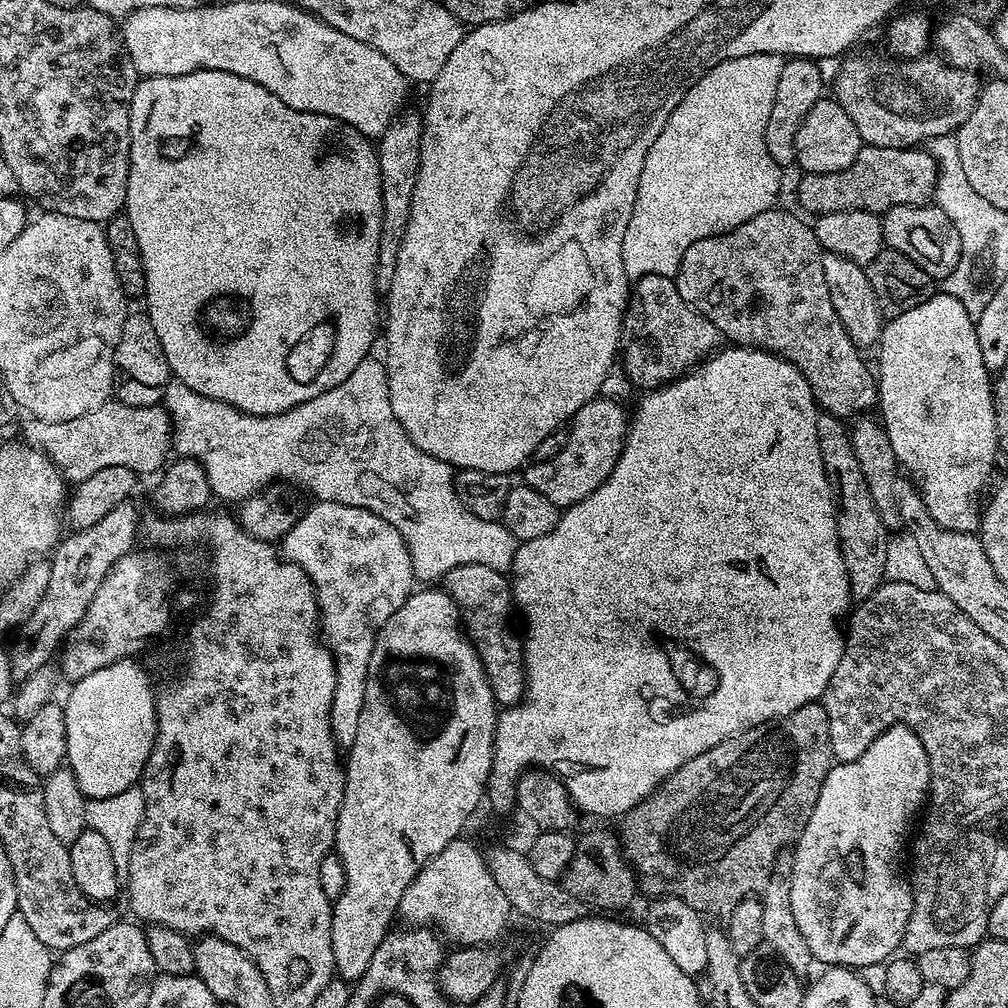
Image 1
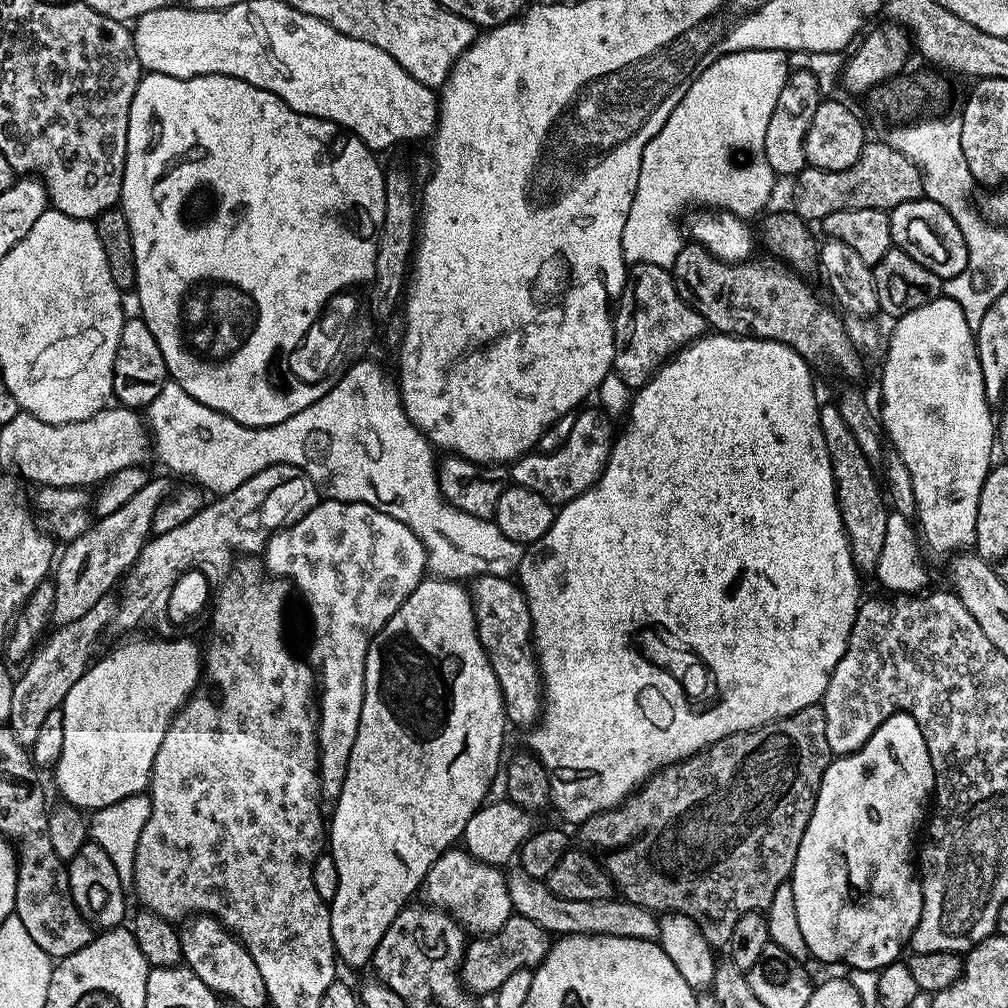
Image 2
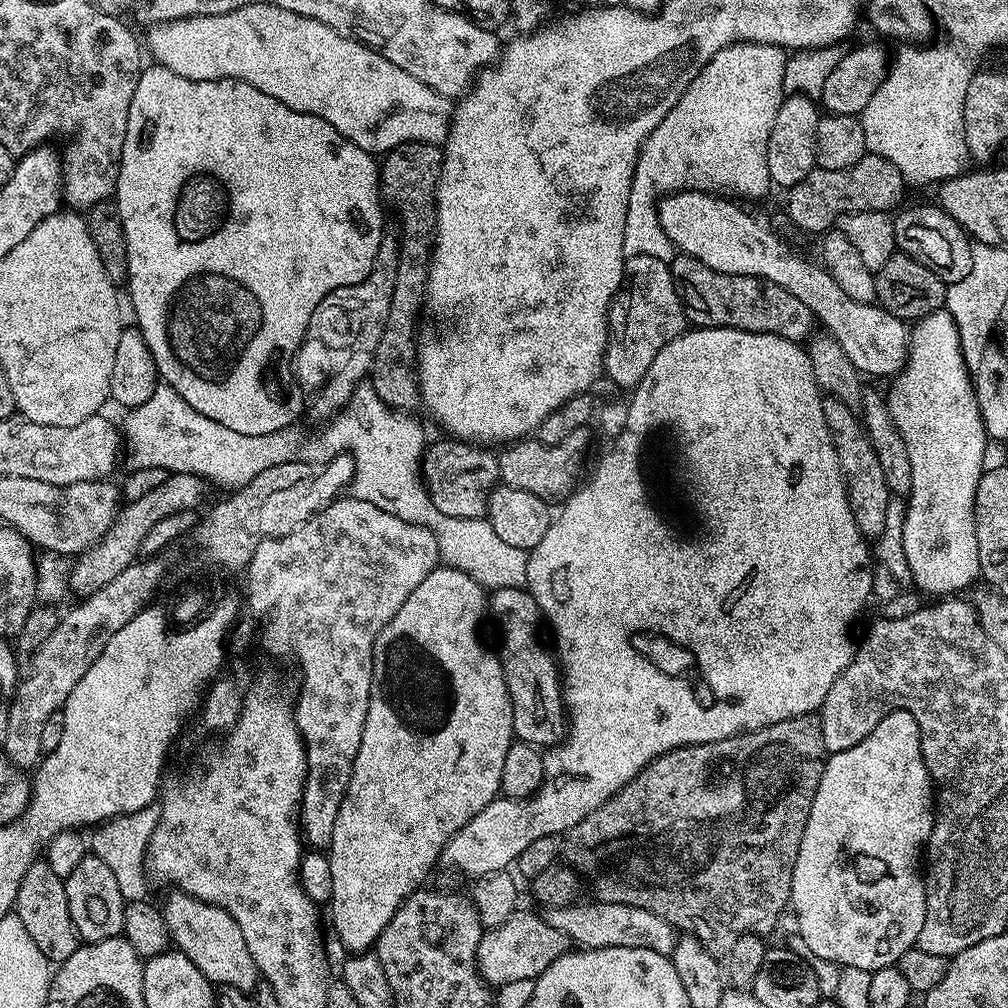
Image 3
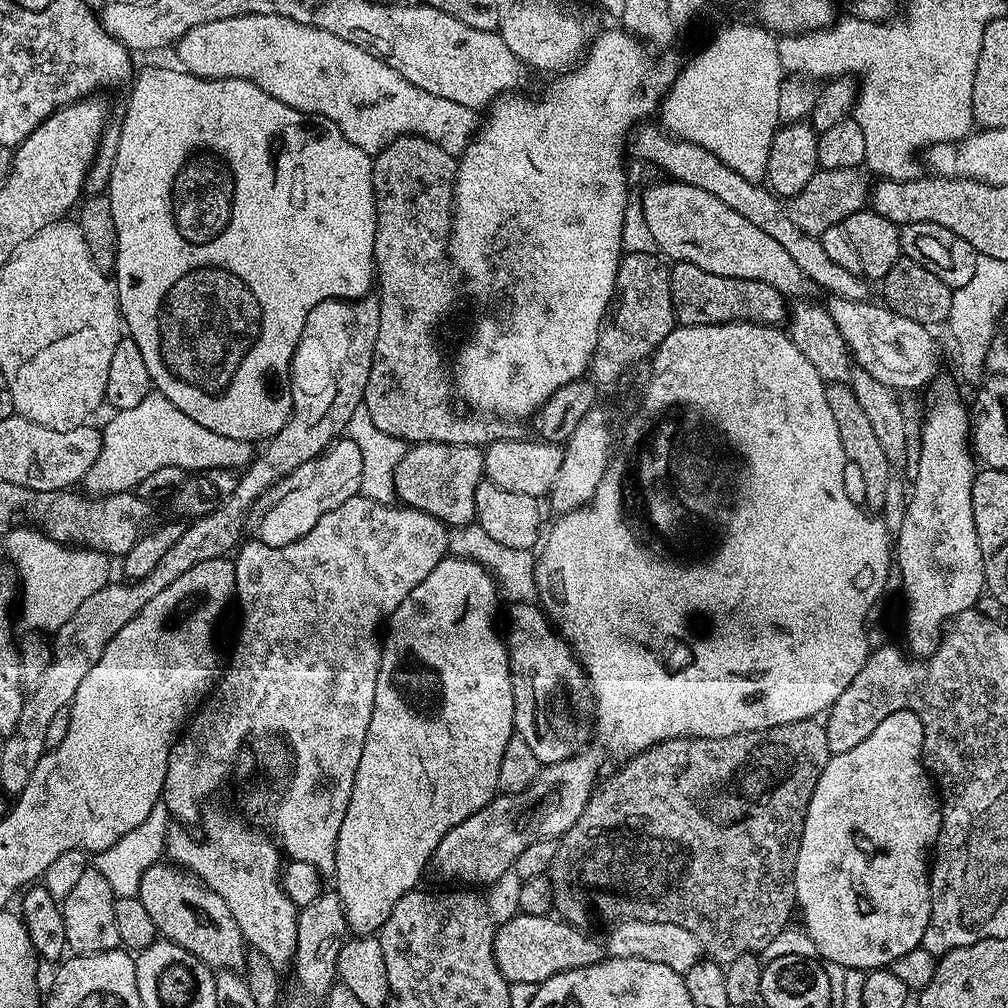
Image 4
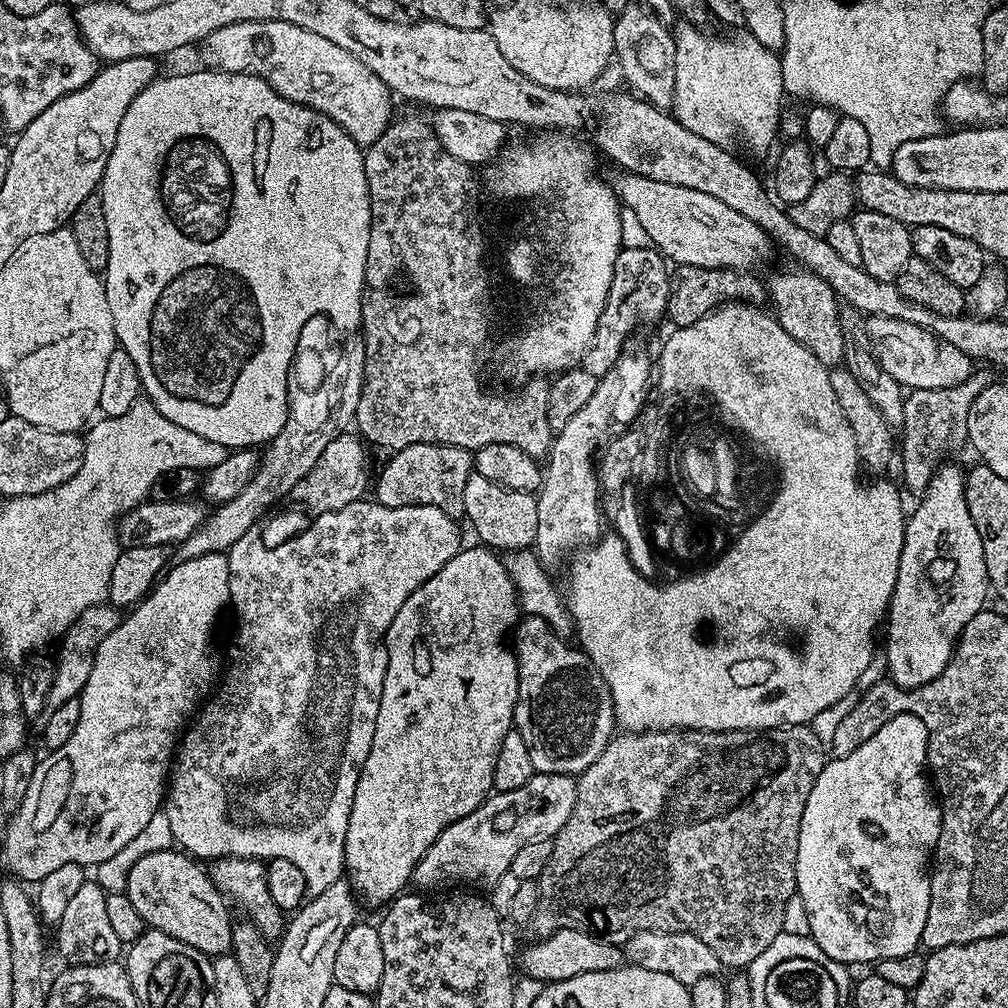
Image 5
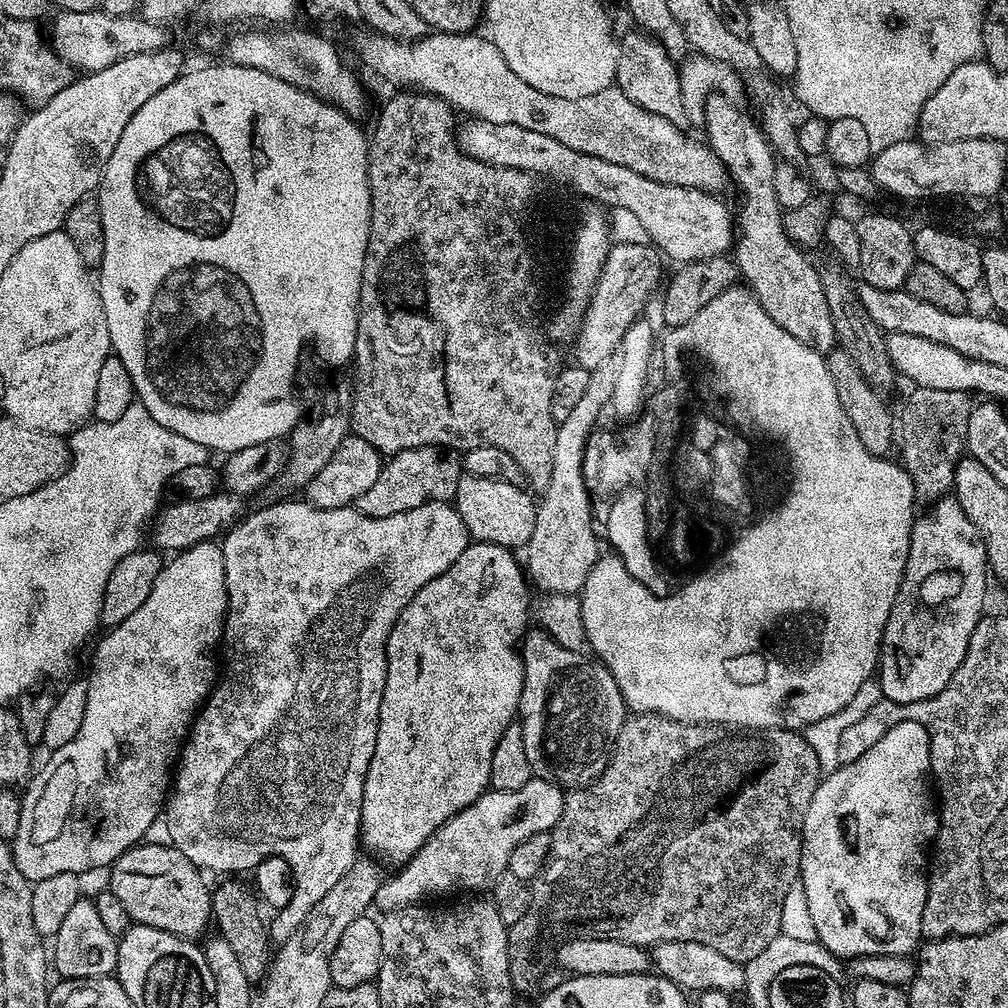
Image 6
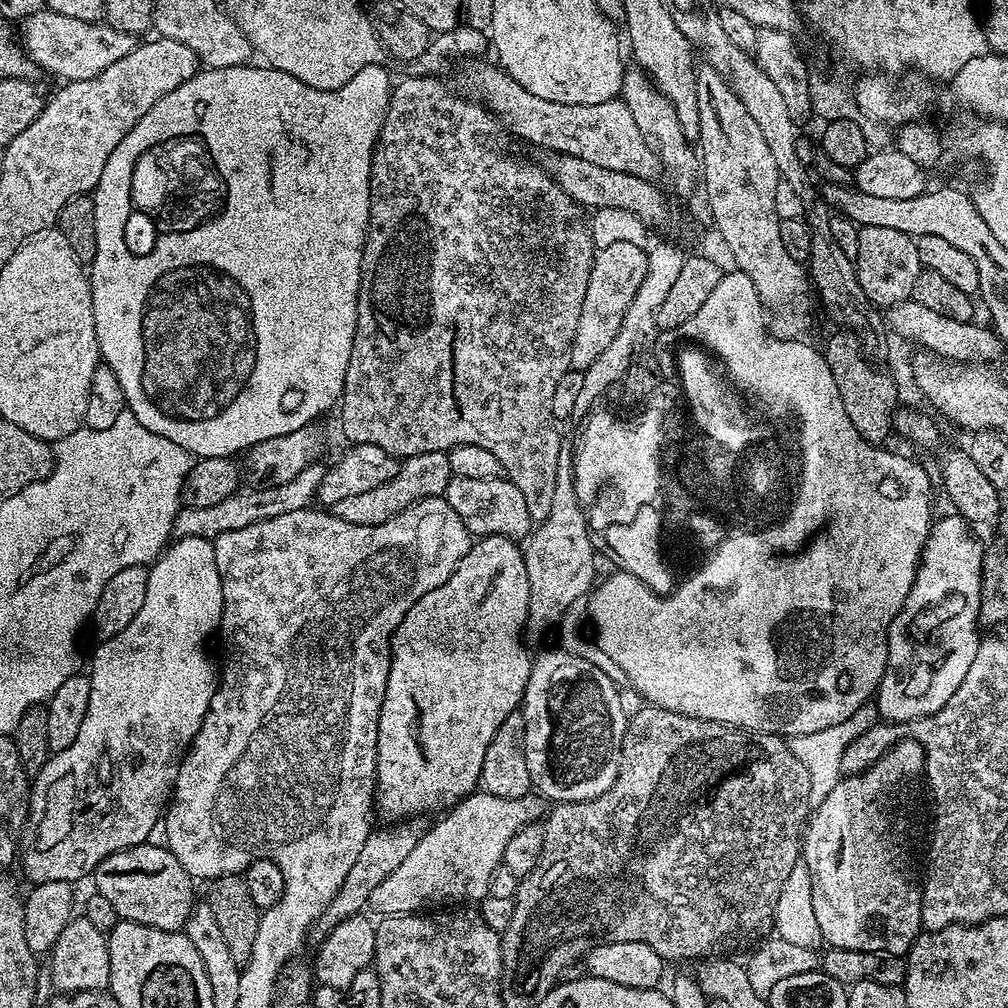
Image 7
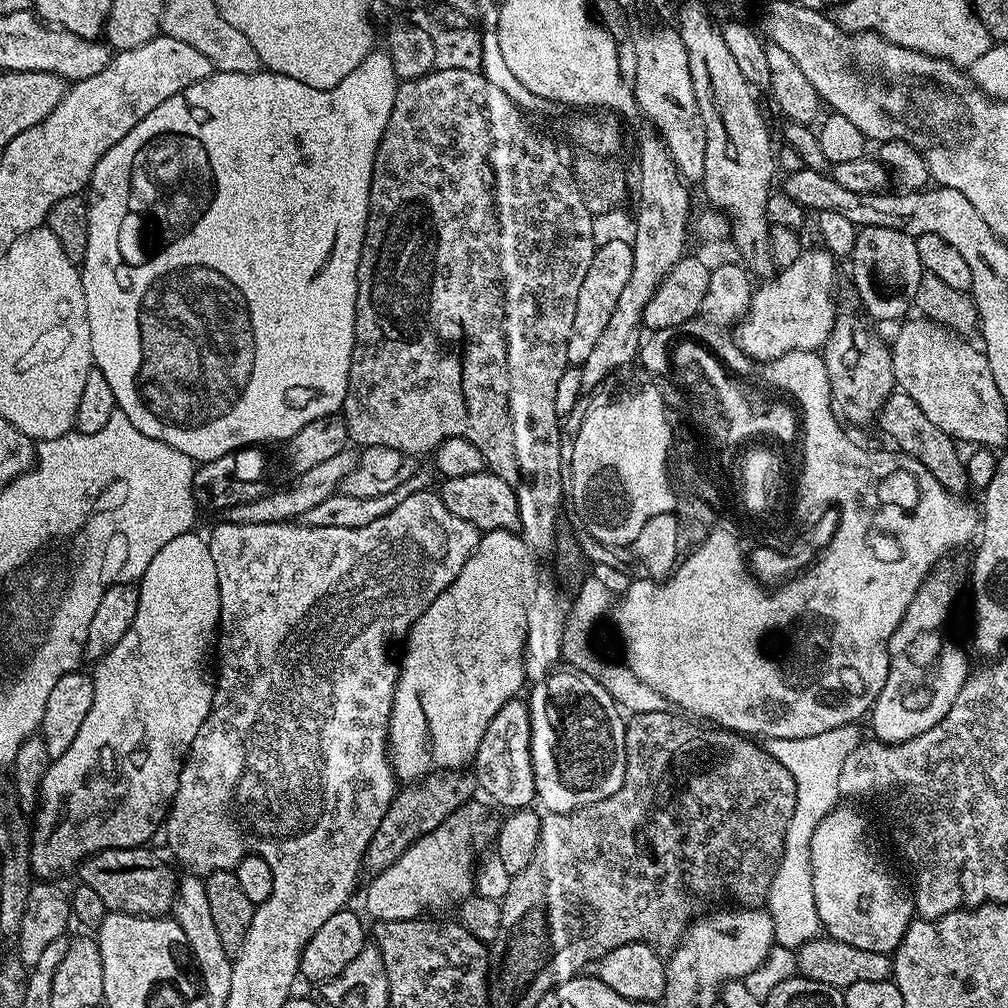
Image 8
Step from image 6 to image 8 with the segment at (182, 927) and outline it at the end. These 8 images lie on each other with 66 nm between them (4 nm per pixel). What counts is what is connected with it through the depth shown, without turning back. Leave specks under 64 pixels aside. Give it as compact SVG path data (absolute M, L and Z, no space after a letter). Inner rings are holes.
M151 847L107 848L88 857L78 869L83 887L94 890L109 912L129 912L135 916L167 917L172 911L176 884L172 872Z

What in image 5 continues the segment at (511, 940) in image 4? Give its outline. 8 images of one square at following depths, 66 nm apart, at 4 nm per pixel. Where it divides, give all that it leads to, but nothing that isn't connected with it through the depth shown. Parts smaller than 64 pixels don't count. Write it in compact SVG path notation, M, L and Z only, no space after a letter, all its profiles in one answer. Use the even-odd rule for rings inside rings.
M558 930L551 936L540 936L533 944L528 944L520 952L520 964L530 978L555 982L574 978L578 974L597 972L598 970L614 970L626 964L624 949L615 939L605 938L599 934L582 930Z

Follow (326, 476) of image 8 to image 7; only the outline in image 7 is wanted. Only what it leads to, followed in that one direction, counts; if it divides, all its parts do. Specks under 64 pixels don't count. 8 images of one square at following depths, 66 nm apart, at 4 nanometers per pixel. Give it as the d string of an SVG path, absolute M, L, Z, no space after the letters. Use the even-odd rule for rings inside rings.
M317 462L308 464L302 474L290 478L290 482L282 482L282 486L266 486L254 488L241 486L230 498L215 503L214 506L181 507L180 513L172 516L172 536L193 536L215 541L218 534L226 534L226 530L242 530L242 526L252 526L254 522L262 522L266 518L276 518L278 514L290 514L293 510L313 507L318 486L322 486L325 465Z

